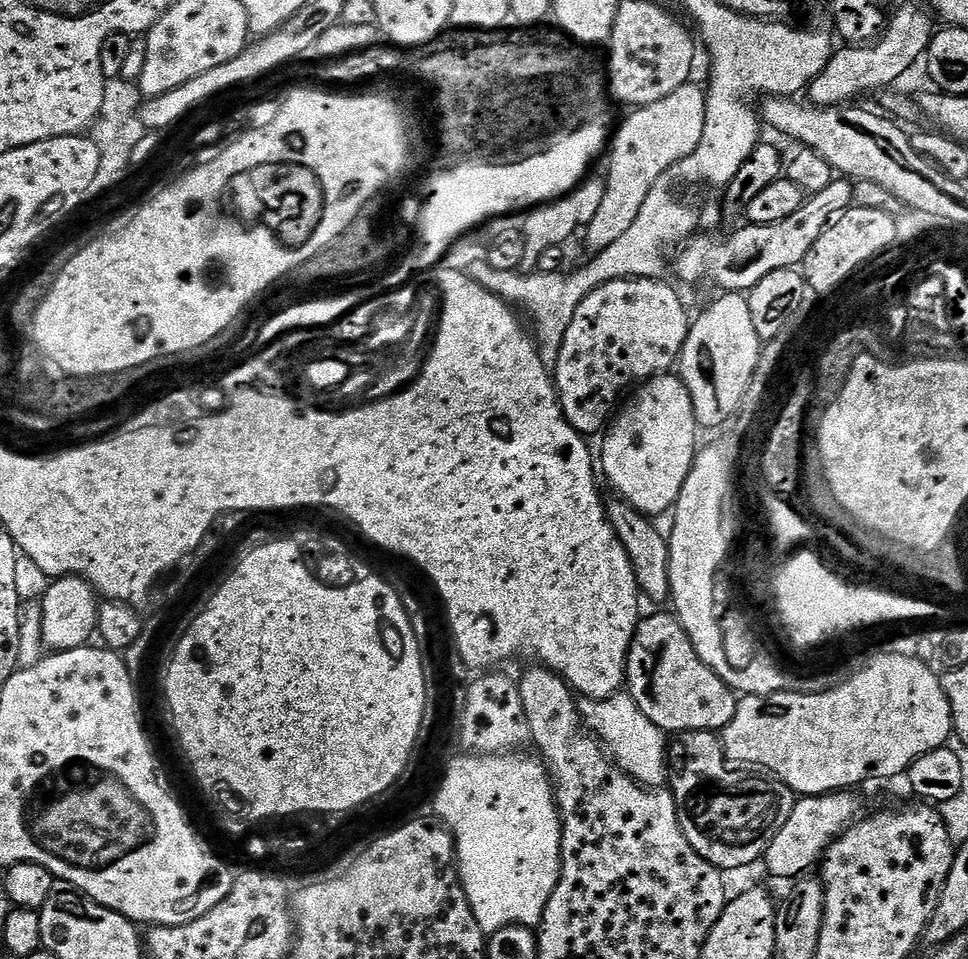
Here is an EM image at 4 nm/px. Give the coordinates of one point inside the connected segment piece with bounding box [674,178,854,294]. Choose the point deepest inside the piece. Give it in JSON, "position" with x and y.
{"position":[746,256]}

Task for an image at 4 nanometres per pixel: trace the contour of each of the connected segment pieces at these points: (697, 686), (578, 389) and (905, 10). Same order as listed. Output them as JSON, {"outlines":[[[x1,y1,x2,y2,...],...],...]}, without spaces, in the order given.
{"outlines":[[[664,610,657,612,660,612,657,616,645,615,636,625,636,633,628,647,626,670,624,671,627,695,631,696,638,710,646,714,646,718,650,718,650,722,654,722,654,726,661,728,665,734,719,733,728,725,730,718,734,718,738,703,737,693,728,687,725,680,718,678,718,674,714,674,714,670,706,666,702,658,698,658,690,638,684,633,684,627,675,615,668,613,667,616]],[[663,279,611,280,598,285,578,306,554,369,560,408,574,431,603,433,617,407,616,399,631,384,663,376,679,361,690,315,679,294,664,283]],[[904,4,893,16,891,13,887,17,880,39,871,46,844,46,841,52,840,49,833,51,822,74,815,76,808,85,807,99,818,108,839,108,859,101,856,99,867,92,891,89,895,80,902,79,919,60,921,63,925,59,928,43,934,35,934,16,925,8,920,4]]]}

